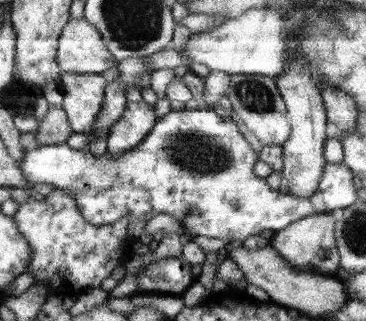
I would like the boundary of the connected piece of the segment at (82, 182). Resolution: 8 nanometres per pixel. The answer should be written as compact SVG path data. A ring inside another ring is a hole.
M212 109L170 110L156 120L156 127L144 142L131 151L112 155L95 156L90 150L75 150L67 143L37 146L27 150L22 158L23 176L33 184L53 184L54 190L72 196L85 220L93 225L117 224L121 219L151 220L164 212L179 220L193 236L209 236L223 240L241 240L263 230L283 231L298 220L316 215L310 197L297 197L292 193L281 194L273 190L266 179L255 174L257 152L243 138L231 119L217 116Z

